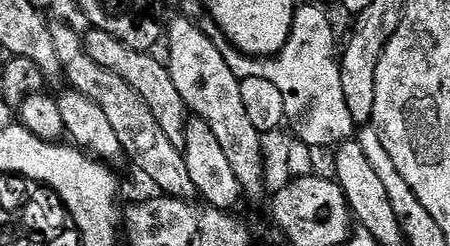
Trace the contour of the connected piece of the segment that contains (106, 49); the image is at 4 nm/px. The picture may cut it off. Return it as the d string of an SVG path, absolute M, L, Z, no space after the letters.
M94 29L88 30L88 32L83 35L85 53L89 53L89 57L93 57L93 61L97 61L97 65L117 73L117 77L125 77L125 81L129 81L129 85L133 85L133 89L137 89L137 93L141 93L145 105L149 105L149 109L153 109L153 117L157 117L157 125L161 125L165 137L169 137L169 141L173 141L173 145L182 149L185 145L189 112L181 93L177 93L177 85L173 85L173 77L167 69L166 62L162 58L154 59L154 54L129 49L129 45L117 41L117 37L113 37L113 33Z

